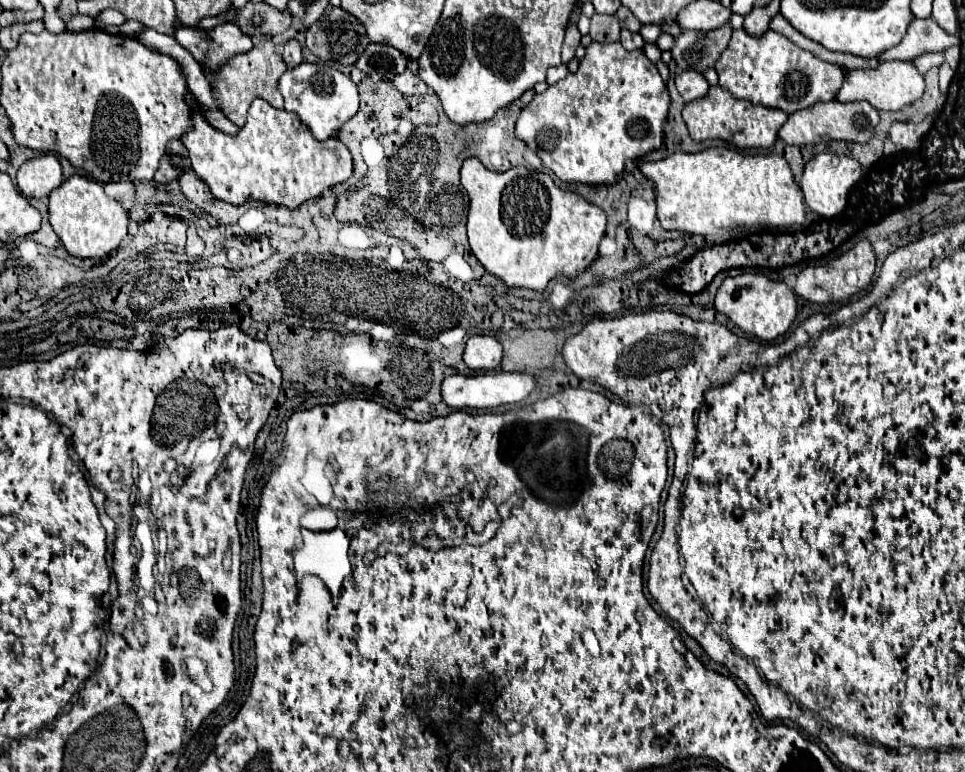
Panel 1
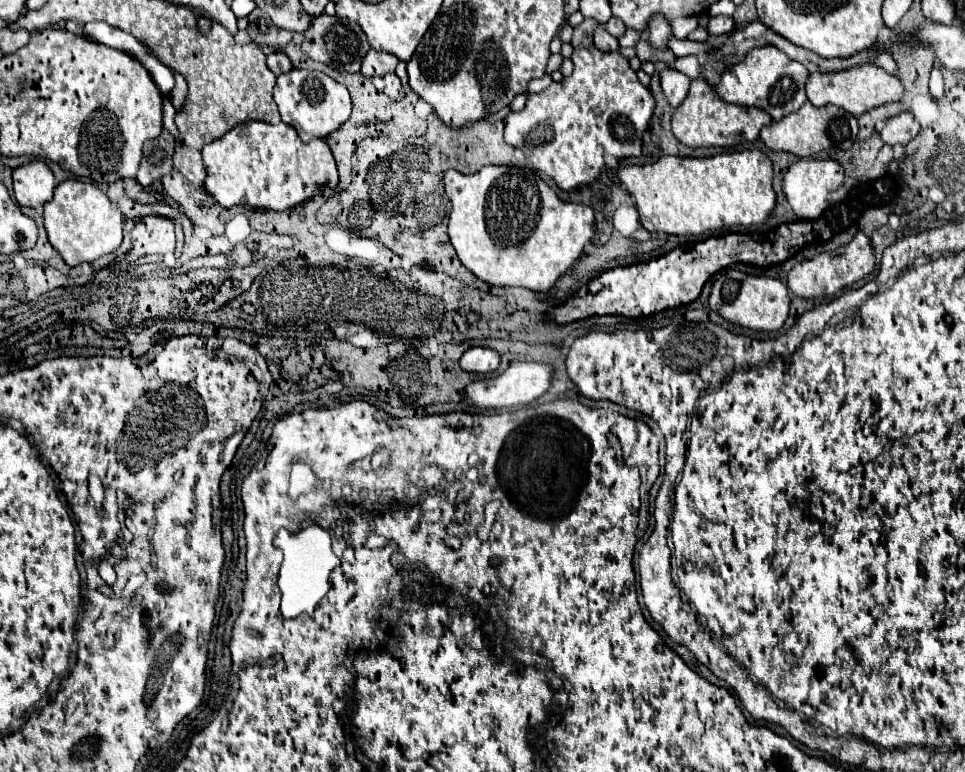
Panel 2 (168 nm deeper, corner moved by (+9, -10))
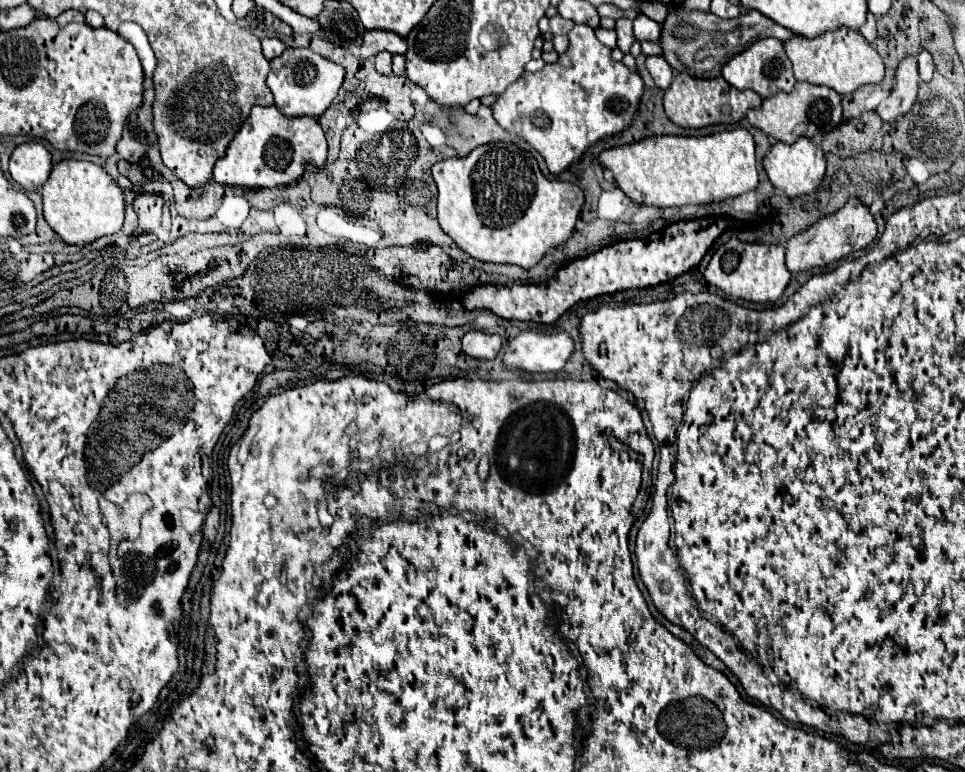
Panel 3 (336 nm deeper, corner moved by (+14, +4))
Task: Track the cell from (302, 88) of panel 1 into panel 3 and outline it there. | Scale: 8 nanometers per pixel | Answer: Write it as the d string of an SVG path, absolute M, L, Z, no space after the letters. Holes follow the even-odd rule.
M284 49L284 53L270 61L270 73L268 73L268 87L274 95L274 105L278 111L286 117L320 117L338 95L338 89L344 81L344 67L338 63L332 63L318 53L310 49Z

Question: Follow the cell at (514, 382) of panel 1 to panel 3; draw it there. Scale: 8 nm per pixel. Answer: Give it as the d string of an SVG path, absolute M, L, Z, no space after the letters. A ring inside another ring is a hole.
M524 331L510 341L504 351L504 367L522 373L556 373L562 371L574 351L574 343L566 333L534 333Z

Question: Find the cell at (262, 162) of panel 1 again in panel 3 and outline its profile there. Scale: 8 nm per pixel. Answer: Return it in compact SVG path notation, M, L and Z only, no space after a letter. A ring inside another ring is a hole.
M252 107L252 113L230 141L224 157L214 165L214 179L224 185L246 189L284 187L302 177L306 165L322 167L326 163L328 145L322 127L314 117L288 119L272 107Z

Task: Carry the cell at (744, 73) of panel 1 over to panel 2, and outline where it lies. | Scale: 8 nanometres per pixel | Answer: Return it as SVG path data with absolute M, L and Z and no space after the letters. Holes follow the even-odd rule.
M761 47L761 51L749 51L741 63L727 67L721 73L721 83L715 87L715 91L727 103L759 107L777 121L797 111L807 101L805 81L807 69L801 63L791 61L783 55L783 51L777 51L775 47Z

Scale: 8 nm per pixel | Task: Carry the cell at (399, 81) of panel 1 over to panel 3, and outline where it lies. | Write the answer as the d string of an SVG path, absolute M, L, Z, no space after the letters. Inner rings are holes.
M378 53L376 55L376 71L380 75L392 75L392 55L390 53Z

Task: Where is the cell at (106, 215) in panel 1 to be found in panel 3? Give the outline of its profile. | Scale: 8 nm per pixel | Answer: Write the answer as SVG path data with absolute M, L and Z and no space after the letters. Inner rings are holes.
M66 159L52 167L48 181L42 185L44 219L68 245L86 245L104 235L118 233L124 223L122 189L110 175L94 163Z

